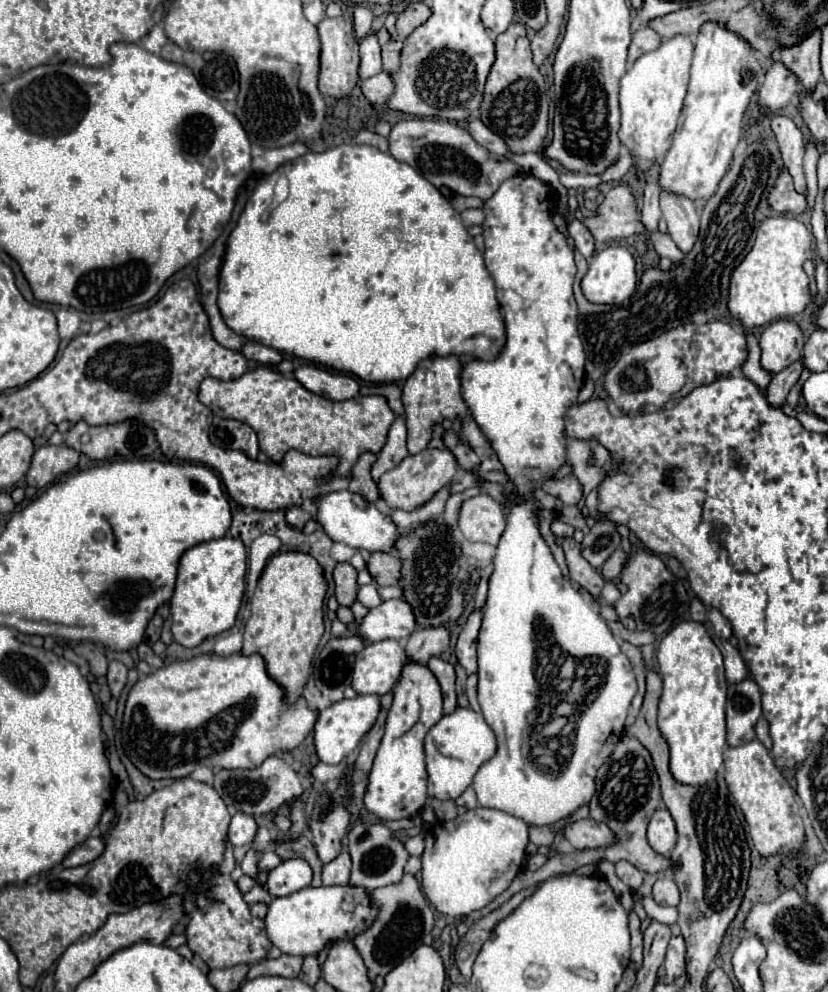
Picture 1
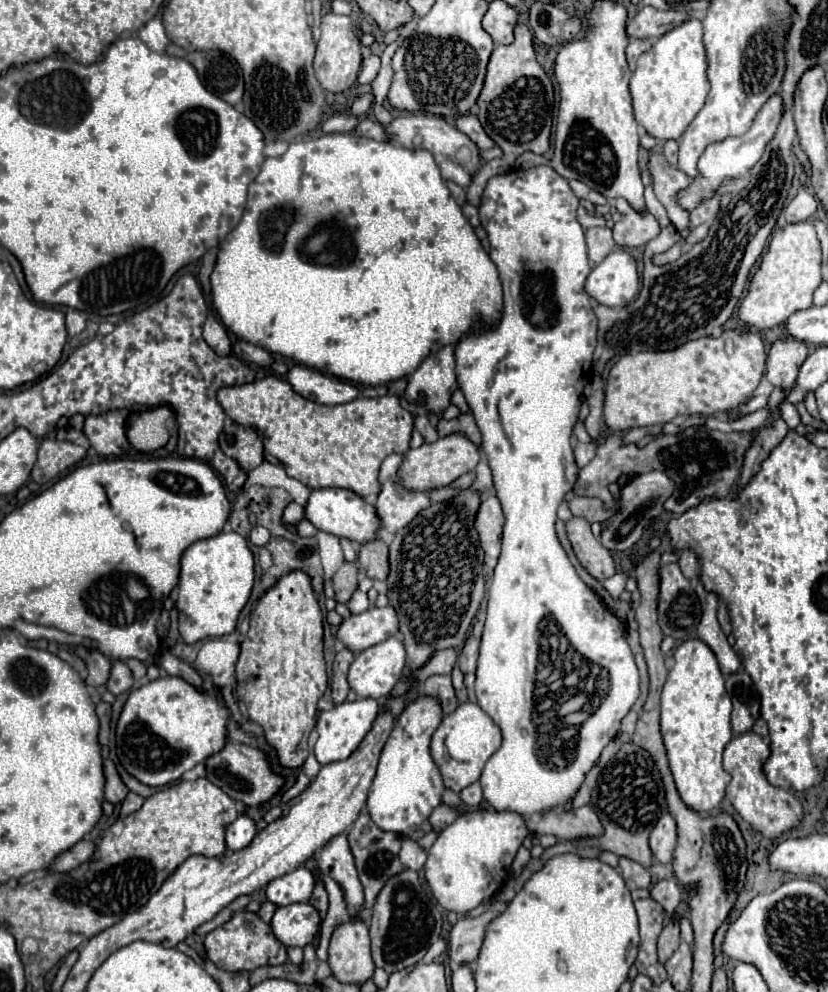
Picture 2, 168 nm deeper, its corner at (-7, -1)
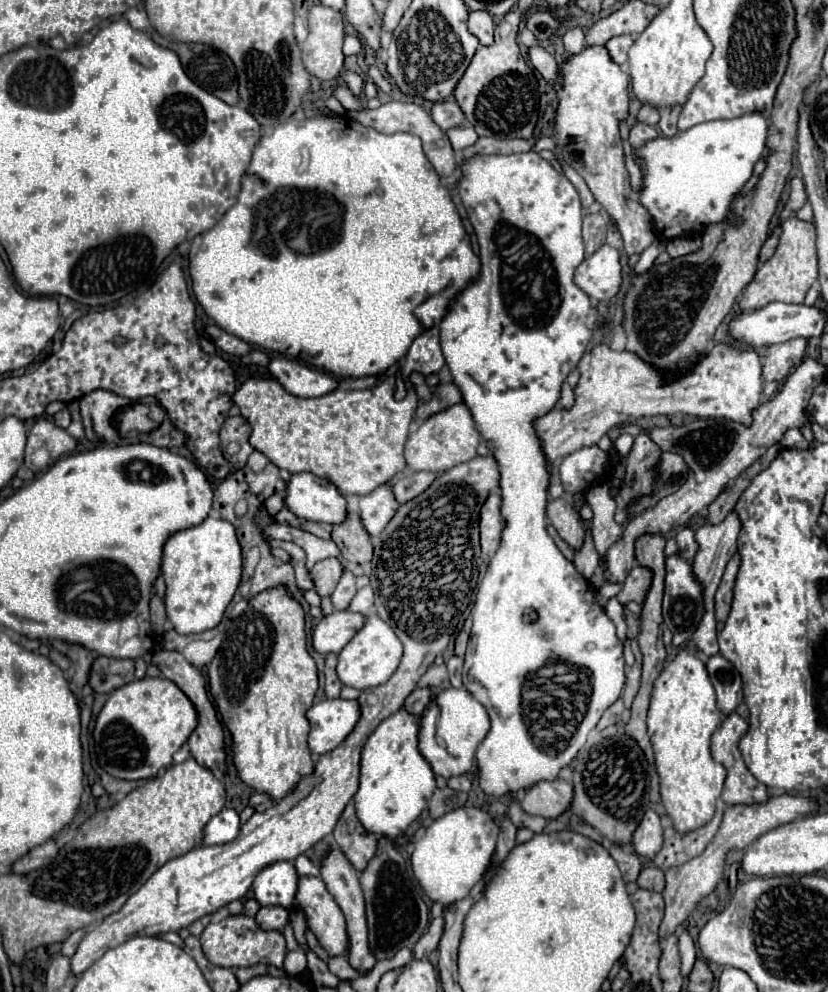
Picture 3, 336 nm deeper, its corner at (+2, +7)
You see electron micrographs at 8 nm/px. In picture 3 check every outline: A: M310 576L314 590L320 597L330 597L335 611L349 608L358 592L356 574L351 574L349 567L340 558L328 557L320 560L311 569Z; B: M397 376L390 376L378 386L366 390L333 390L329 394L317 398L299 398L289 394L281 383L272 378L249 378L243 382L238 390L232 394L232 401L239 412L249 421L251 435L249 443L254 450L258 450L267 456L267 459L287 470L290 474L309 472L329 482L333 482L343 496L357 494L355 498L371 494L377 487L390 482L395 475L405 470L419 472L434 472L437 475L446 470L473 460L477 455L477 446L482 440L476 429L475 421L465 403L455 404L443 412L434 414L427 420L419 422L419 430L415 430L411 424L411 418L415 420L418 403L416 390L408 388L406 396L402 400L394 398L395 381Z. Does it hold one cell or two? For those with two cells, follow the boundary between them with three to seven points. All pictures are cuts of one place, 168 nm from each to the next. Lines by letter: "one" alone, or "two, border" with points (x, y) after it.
A: two, border (345, 566), (338, 582), (330, 597)
B: two, border (411, 429), (407, 434), (403, 447), (406, 469)

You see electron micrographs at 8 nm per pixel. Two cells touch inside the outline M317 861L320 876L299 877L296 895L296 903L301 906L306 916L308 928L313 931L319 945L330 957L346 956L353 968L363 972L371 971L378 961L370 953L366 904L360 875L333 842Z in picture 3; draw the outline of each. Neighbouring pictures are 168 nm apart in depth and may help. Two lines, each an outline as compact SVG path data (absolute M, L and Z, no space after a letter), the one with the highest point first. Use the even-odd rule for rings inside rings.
M331 842L327 852L317 859L317 861L320 868L320 877L325 882L325 887L329 891L329 894L333 896L346 918L347 933L349 933L349 953L346 958L348 958L353 968L363 972L371 971L378 961L370 953L368 926L366 924L366 904L359 880L360 875L354 869L351 862L347 860L345 854L342 854L339 847L333 842Z
M320 876L299 877L296 903L306 916L308 928L317 937L319 945L327 952L330 957L346 956L349 953L349 933L347 933L346 918L335 899L325 887L325 882Z

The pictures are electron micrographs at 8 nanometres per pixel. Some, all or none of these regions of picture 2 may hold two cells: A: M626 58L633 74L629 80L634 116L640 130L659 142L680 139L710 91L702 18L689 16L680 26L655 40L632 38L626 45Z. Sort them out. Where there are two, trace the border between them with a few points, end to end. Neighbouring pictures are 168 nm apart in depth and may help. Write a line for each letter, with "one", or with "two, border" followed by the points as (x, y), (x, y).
A: two, border (654, 42), (637, 59), (633, 71)

